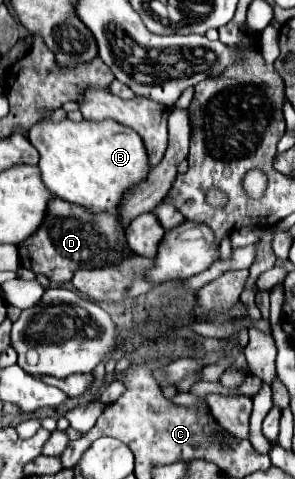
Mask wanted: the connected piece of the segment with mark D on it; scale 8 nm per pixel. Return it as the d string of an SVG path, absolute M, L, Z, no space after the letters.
M52 198L40 228L18 246L20 264L32 272L44 274L52 282L68 282L78 268L100 268L106 266L106 262L114 262L122 252L120 236L122 232L114 214L90 212L84 206Z

